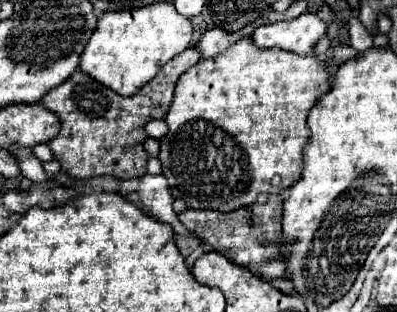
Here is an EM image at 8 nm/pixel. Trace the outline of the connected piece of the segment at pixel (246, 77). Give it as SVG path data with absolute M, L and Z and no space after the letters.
M249 36L239 38L223 54L219 54L215 58L201 60L195 66L191 66L177 80L173 102L171 102L167 114L165 114L165 122L169 126L169 132L161 138L161 152L159 152L159 160L163 164L163 176L167 178L175 198L185 200L185 204L189 208L207 208L207 210L217 210L217 212L231 212L231 210L237 210L241 206L253 204L257 194L261 194L261 192L263 194L281 194L287 186L291 186L301 176L301 152L303 152L303 146L309 138L309 130L307 130L305 120L307 120L311 106L325 92L329 92L329 88L331 88L331 84L329 84L329 74L325 70L325 64L319 62L315 56L299 56L299 54L283 50L283 48L263 50L263 48L255 46L253 38L249 38Z

